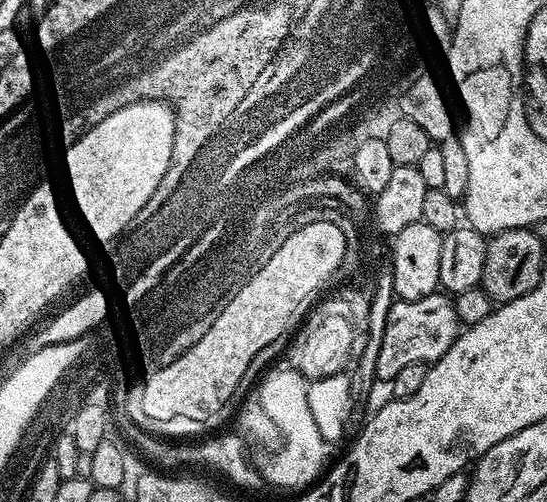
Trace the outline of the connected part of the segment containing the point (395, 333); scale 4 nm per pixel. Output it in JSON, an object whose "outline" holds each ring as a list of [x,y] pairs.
{"outline":[[[434,293],[415,301],[397,299],[390,305],[386,315],[382,345],[379,346],[376,378],[391,381],[395,373],[399,373],[399,369],[405,368],[406,365],[436,363],[443,357],[443,353],[447,353],[458,334],[457,309],[454,300],[448,294]]]}

